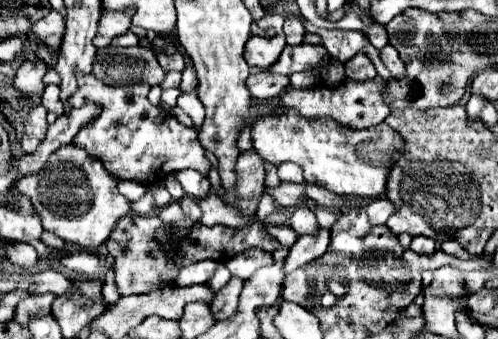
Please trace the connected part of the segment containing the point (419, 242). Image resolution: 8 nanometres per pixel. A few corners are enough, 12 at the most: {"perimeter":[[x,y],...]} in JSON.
{"perimeter":[[415,236],[411,250],[417,254],[433,254],[435,240]]}

